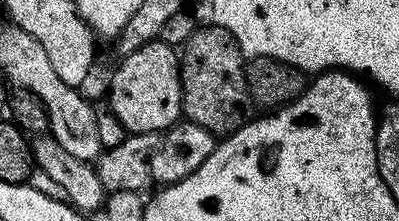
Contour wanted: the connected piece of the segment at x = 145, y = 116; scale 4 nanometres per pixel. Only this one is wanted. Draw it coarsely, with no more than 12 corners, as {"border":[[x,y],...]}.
{"border":[[175,46],[119,59],[107,105],[129,135],[181,121]]}

